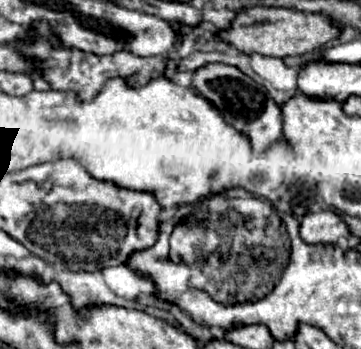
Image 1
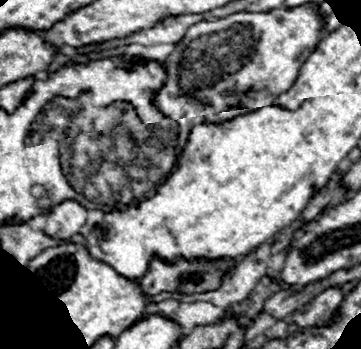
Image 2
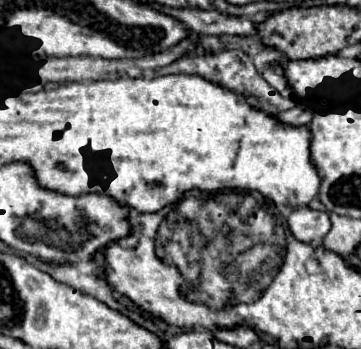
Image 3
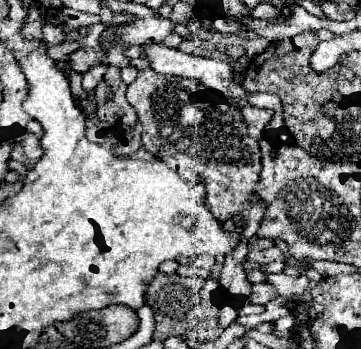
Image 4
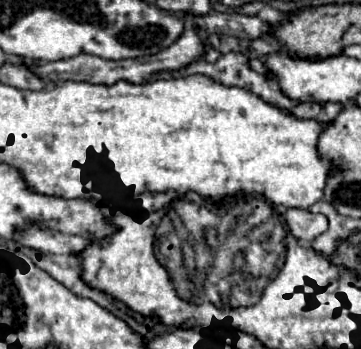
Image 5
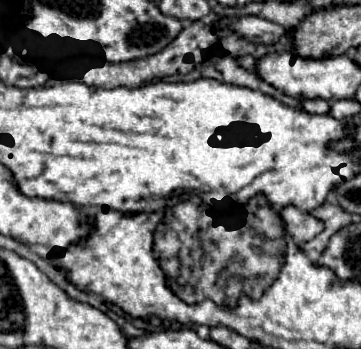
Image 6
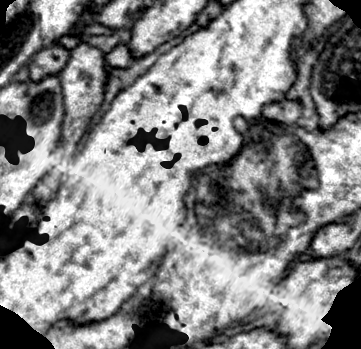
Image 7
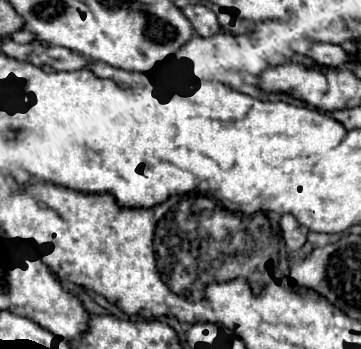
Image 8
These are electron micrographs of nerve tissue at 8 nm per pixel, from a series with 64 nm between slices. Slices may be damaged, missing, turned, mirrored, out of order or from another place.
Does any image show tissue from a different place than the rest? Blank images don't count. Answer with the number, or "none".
4

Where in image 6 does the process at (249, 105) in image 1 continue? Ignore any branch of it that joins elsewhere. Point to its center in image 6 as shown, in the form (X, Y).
(317, 106)

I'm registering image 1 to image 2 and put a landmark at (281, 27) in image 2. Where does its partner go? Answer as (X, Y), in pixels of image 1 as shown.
(2, 213)

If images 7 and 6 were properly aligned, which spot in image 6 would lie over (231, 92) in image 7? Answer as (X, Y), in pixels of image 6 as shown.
(278, 170)

